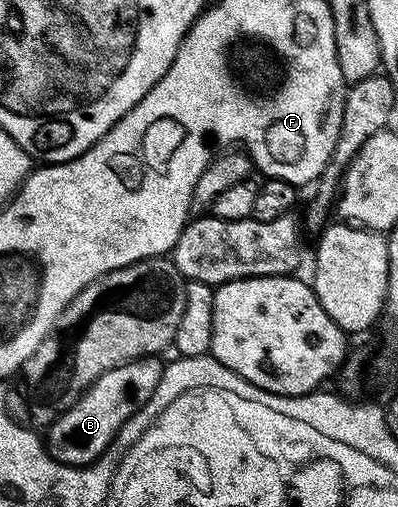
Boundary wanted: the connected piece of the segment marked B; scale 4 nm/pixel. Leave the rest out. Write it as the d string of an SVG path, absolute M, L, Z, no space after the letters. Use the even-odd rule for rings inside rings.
M144 357L117 365L117 369L109 369L109 373L97 377L95 384L46 432L45 446L53 458L71 467L85 467L95 462L115 439L121 425L153 397L153 389L157 389L157 381L161 381L163 364L162 358Z

